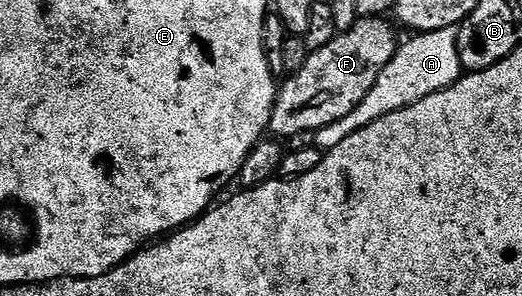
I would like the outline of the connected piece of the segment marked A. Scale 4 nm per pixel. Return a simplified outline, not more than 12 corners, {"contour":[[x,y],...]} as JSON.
{"contour":[[458,28],[397,45],[364,102],[313,133],[329,150],[464,75]]}

